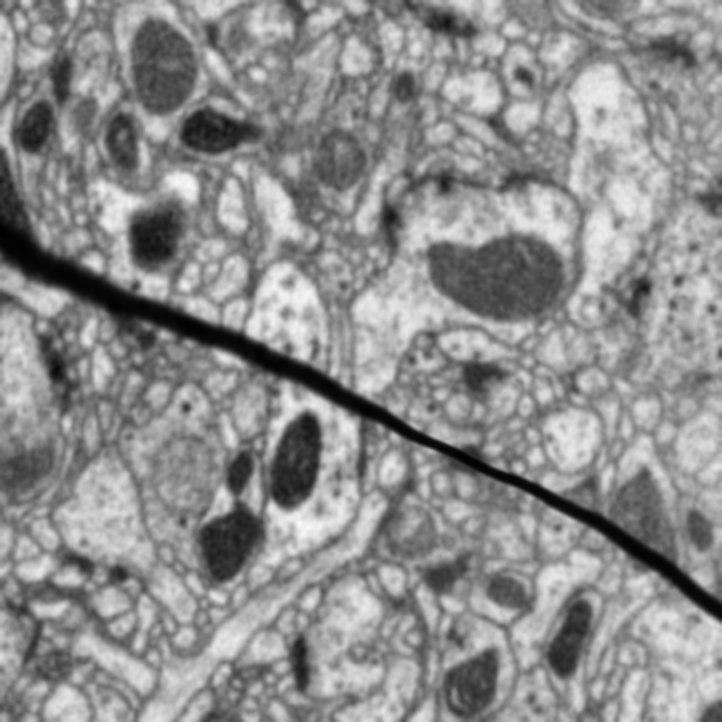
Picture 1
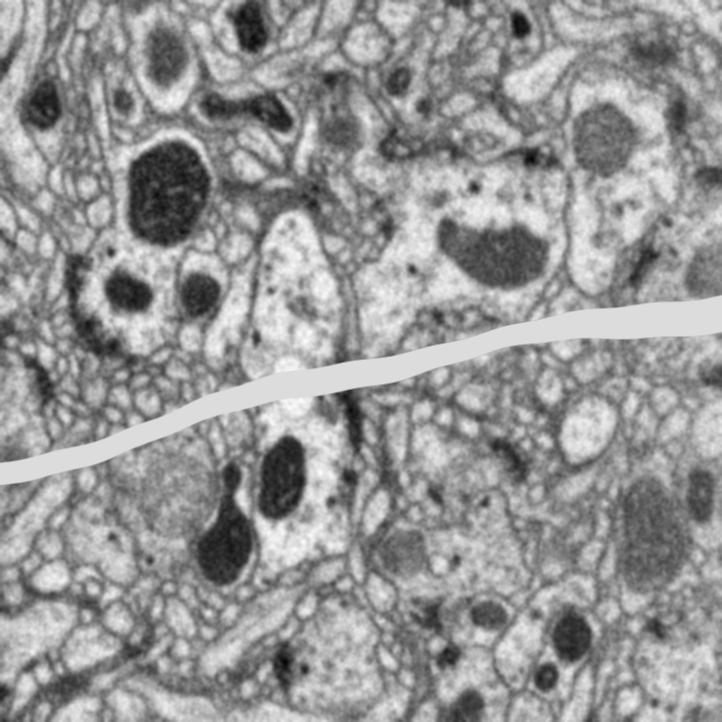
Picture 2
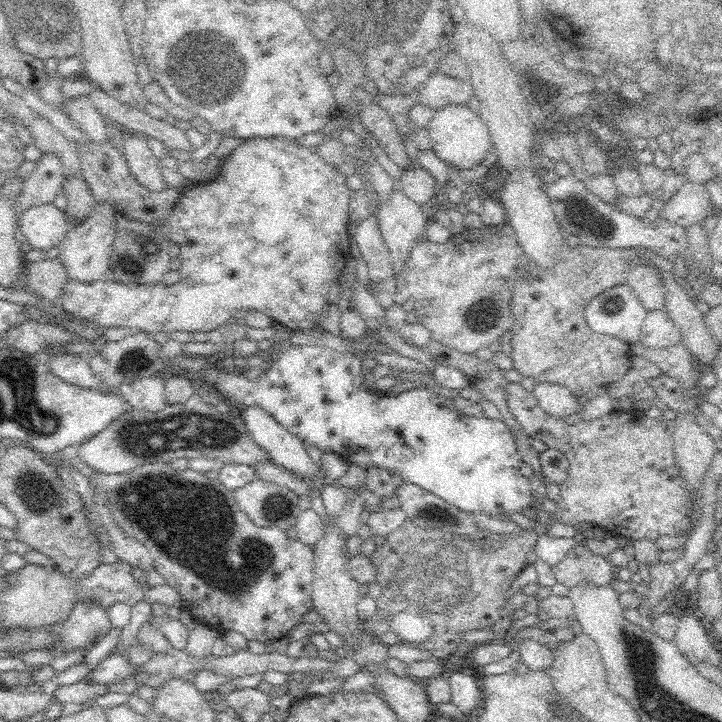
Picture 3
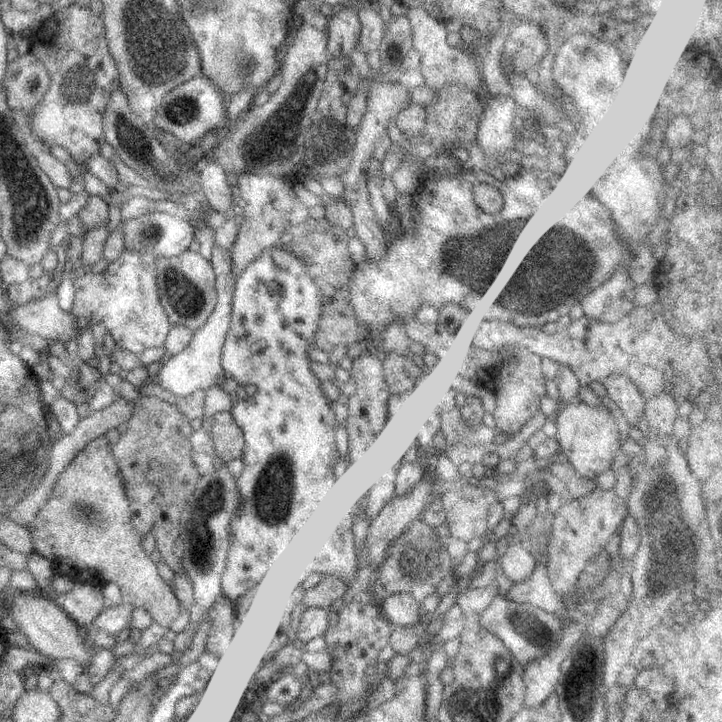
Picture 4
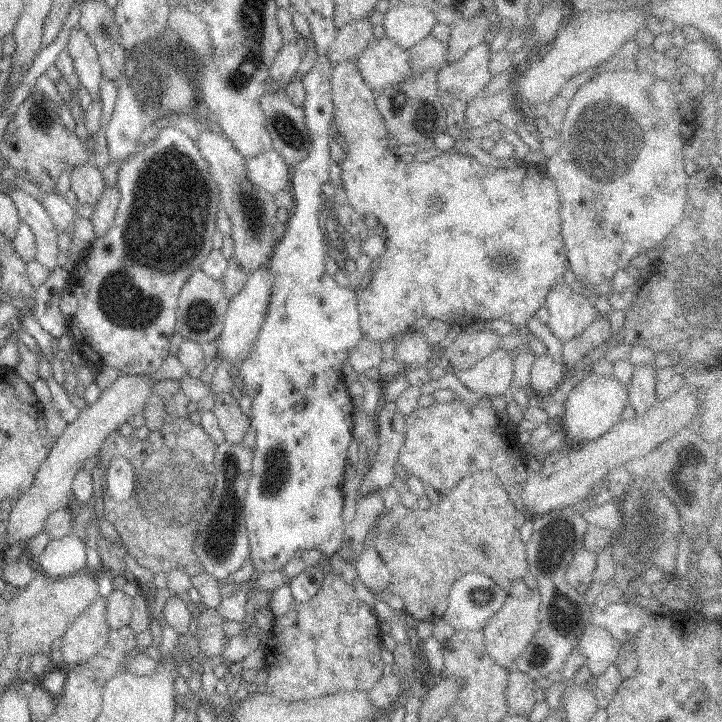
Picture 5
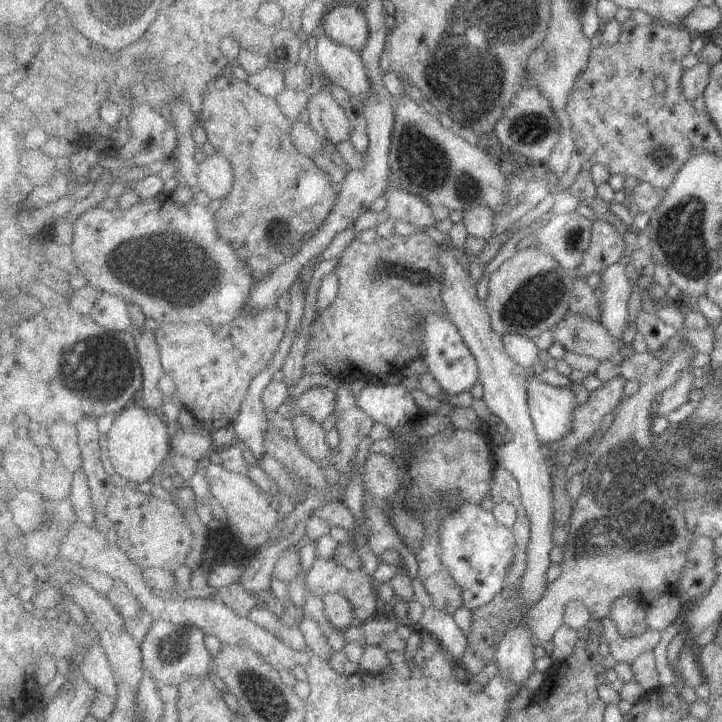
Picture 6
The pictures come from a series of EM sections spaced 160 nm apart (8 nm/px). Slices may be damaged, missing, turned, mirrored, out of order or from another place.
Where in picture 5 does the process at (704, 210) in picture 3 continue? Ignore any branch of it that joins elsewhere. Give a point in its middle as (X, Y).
(599, 651)

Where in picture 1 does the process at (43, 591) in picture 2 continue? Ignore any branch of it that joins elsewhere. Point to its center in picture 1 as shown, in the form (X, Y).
(33, 572)

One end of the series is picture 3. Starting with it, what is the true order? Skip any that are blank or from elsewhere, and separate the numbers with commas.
3, 5, 2, 1, 4, 6

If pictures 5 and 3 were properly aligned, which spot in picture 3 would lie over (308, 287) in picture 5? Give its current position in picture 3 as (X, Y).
(276, 394)

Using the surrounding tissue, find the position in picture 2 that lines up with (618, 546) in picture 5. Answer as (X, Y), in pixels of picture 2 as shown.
(621, 558)

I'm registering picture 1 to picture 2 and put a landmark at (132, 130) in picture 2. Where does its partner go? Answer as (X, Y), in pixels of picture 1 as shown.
(123, 158)

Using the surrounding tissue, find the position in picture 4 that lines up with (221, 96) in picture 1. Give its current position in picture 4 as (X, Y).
(209, 78)

